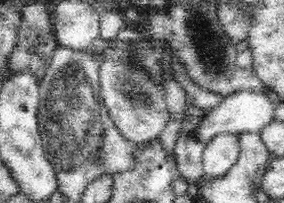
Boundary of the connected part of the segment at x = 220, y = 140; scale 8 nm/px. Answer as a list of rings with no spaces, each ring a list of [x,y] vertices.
[[[220,133],[206,143],[202,154],[205,176],[223,176],[240,157],[240,134]]]

